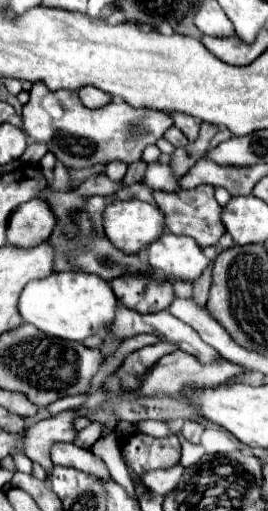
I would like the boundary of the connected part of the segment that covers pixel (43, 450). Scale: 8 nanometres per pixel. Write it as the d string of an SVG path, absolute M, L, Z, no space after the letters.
M60 412L56 416L50 416L48 420L32 424L30 428L26 428L24 438L16 446L16 450L26 454L32 462L38 462L50 472L52 470L52 460L50 460L52 444L70 442L76 438L72 420L74 420L74 412Z

